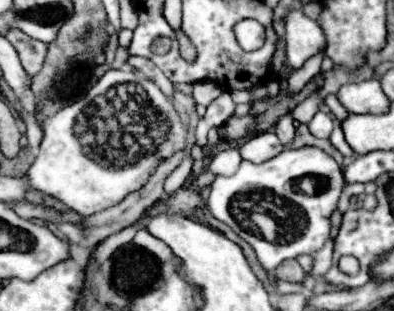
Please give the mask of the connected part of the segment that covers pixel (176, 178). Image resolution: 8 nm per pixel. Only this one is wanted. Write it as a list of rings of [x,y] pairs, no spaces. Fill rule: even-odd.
[[[185,157],[185,159],[181,161],[181,165],[167,177],[167,181],[165,181],[165,191],[169,193],[169,191],[179,189],[179,187],[187,181],[187,177],[191,175],[191,169],[193,169],[193,157]]]

